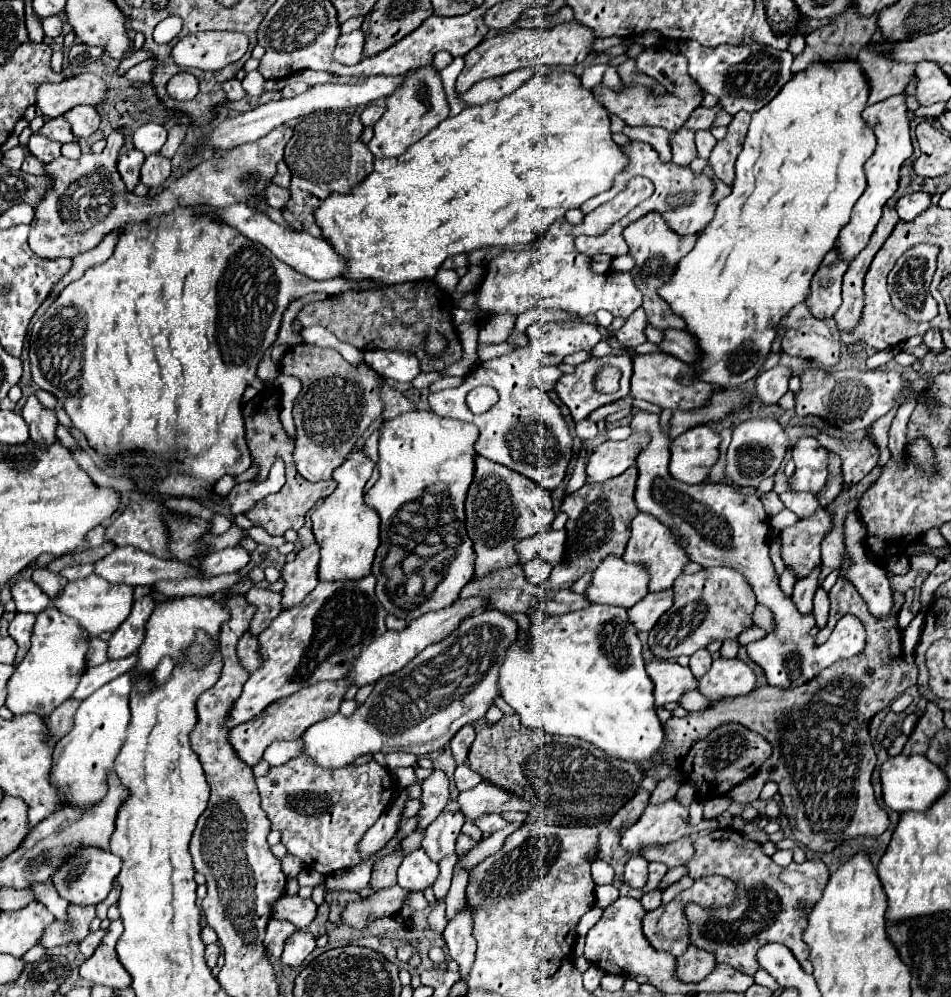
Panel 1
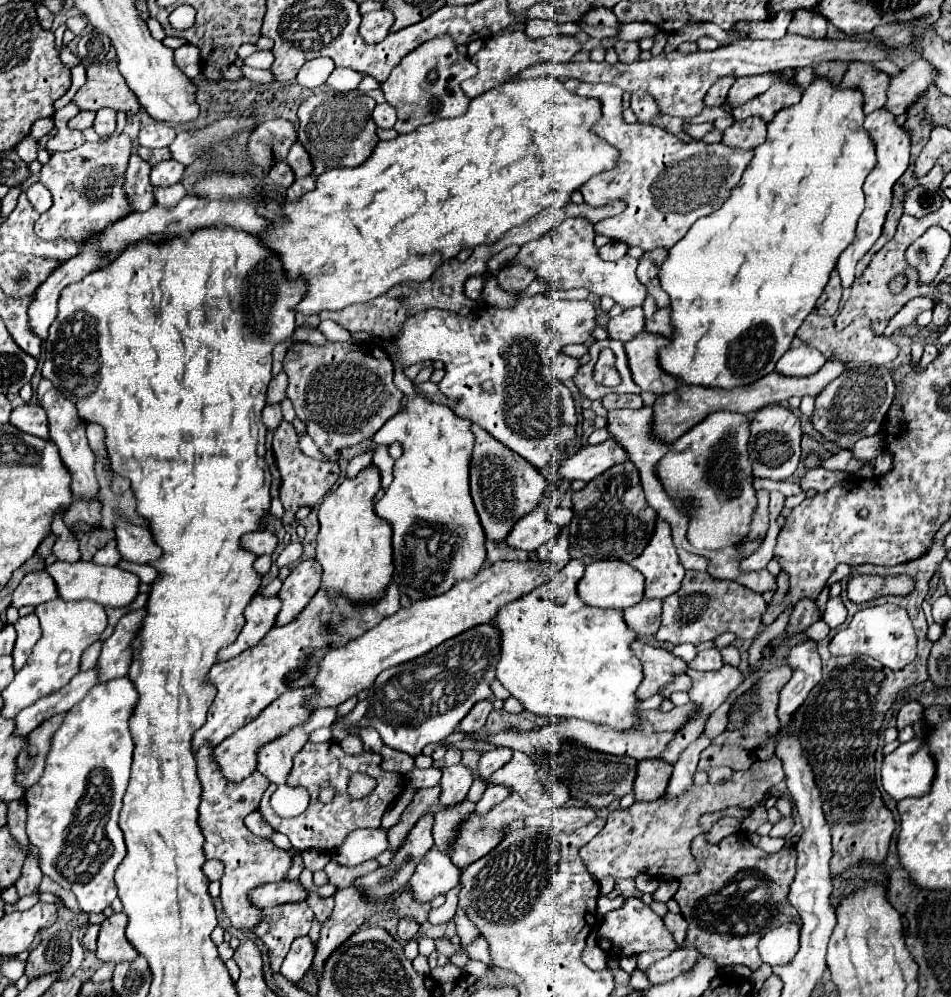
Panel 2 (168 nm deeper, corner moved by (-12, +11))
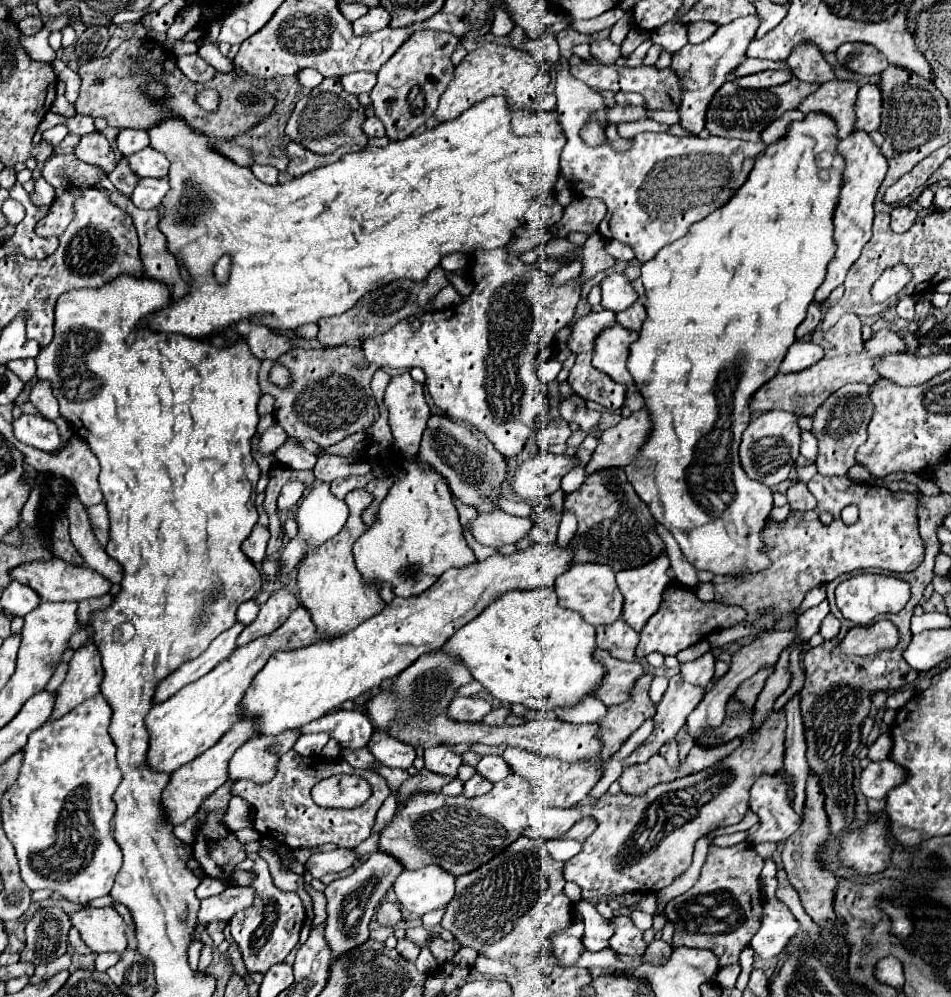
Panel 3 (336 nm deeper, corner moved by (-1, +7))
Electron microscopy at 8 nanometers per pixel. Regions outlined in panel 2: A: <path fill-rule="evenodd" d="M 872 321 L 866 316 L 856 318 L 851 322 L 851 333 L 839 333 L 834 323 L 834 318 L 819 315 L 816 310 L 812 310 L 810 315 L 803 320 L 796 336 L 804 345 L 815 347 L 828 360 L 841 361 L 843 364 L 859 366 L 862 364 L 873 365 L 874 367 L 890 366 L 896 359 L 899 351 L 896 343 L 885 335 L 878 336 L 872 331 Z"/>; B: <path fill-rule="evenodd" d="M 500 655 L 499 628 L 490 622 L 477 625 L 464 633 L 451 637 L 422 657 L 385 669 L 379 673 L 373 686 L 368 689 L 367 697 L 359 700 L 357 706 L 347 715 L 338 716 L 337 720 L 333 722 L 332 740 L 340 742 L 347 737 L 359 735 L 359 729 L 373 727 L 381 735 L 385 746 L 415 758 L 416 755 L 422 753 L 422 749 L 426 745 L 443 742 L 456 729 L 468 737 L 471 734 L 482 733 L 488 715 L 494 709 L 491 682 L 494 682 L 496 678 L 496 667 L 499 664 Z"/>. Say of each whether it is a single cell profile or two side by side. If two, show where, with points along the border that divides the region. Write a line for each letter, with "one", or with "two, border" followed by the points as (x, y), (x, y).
A: one
B: two, border (491, 700), (484, 698), (477, 702), (458, 723), (457, 728)

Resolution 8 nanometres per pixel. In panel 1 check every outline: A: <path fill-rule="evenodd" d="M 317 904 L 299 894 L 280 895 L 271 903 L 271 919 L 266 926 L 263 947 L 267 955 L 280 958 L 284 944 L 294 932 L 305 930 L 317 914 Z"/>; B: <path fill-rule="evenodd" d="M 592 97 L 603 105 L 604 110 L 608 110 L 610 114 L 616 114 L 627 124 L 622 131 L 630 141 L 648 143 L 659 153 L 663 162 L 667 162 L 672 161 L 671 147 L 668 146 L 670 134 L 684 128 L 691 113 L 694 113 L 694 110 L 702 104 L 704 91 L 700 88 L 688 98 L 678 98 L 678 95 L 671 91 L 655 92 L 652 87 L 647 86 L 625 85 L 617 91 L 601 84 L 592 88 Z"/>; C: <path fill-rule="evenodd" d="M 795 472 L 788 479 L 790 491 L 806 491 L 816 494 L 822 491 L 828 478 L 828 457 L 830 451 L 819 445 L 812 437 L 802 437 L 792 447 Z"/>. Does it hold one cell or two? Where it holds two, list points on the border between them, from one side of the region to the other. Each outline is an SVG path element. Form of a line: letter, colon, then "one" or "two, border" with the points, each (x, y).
A: two, border (271, 919), (273, 917), (286, 919), (299, 928)
B: two, border (627, 125), (659, 126), (671, 132)
C: one

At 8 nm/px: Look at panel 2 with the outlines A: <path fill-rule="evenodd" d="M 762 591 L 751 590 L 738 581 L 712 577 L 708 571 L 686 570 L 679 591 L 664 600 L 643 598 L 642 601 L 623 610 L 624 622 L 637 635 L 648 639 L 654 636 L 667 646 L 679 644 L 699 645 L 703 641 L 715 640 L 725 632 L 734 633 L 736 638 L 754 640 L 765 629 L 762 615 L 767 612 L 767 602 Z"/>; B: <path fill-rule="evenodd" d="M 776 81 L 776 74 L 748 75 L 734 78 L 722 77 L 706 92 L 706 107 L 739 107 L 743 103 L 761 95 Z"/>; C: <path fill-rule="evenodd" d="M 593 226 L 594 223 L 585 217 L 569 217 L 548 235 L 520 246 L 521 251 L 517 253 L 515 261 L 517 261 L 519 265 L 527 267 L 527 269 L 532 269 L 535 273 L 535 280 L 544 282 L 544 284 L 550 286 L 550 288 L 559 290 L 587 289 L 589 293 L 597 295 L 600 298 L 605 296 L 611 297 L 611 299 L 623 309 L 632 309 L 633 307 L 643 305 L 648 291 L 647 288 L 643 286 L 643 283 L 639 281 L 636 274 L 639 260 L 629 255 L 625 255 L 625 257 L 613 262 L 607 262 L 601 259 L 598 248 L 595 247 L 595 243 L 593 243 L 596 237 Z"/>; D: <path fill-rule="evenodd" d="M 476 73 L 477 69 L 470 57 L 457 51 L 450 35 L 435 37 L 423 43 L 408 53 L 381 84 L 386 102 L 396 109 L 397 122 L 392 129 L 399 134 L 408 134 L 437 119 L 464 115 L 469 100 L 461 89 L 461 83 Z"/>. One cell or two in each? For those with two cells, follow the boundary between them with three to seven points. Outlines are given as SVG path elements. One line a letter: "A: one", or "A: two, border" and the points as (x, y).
A: two, border (663, 600), (659, 625), (654, 635)
B: two, border (735, 78), (726, 92), (722, 105)
C: one
D: one

